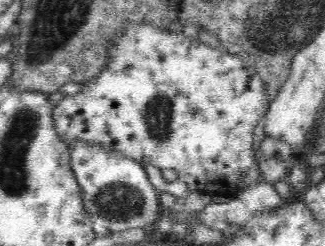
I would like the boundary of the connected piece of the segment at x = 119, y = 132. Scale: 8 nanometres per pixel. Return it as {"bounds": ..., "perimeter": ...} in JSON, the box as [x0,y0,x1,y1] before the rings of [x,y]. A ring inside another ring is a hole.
{"bounds":[53,18,268,196],"perimeter":[[[148,18],[131,24],[117,34],[113,48],[109,48],[105,70],[81,84],[82,91],[67,95],[53,108],[53,126],[61,142],[85,140],[93,144],[107,144],[137,161],[157,168],[173,168],[191,192],[211,196],[236,196],[249,188],[249,184],[262,182],[259,162],[255,159],[253,130],[268,111],[267,84],[259,73],[244,66],[244,60],[224,52],[205,37],[188,39],[183,33],[171,33],[152,24]]]}

